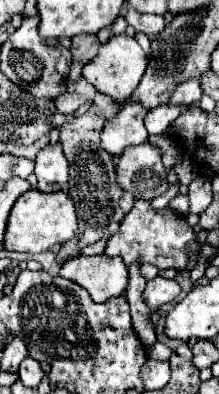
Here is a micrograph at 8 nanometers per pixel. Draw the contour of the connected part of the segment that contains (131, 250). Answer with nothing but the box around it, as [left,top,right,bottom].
[105,200,195,270]

